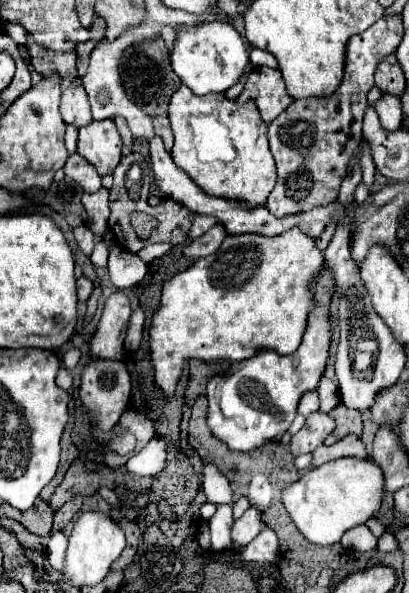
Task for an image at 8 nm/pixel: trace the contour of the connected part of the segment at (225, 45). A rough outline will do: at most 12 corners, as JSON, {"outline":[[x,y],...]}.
{"outline":[[227,22],[179,28],[171,64],[195,94],[225,92],[251,60]]}

